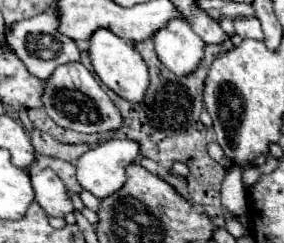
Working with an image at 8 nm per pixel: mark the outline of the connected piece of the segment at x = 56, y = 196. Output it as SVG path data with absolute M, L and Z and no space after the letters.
M52 169L32 175L32 185L36 191L36 203L40 203L50 217L66 217L70 211L74 211L62 179Z

